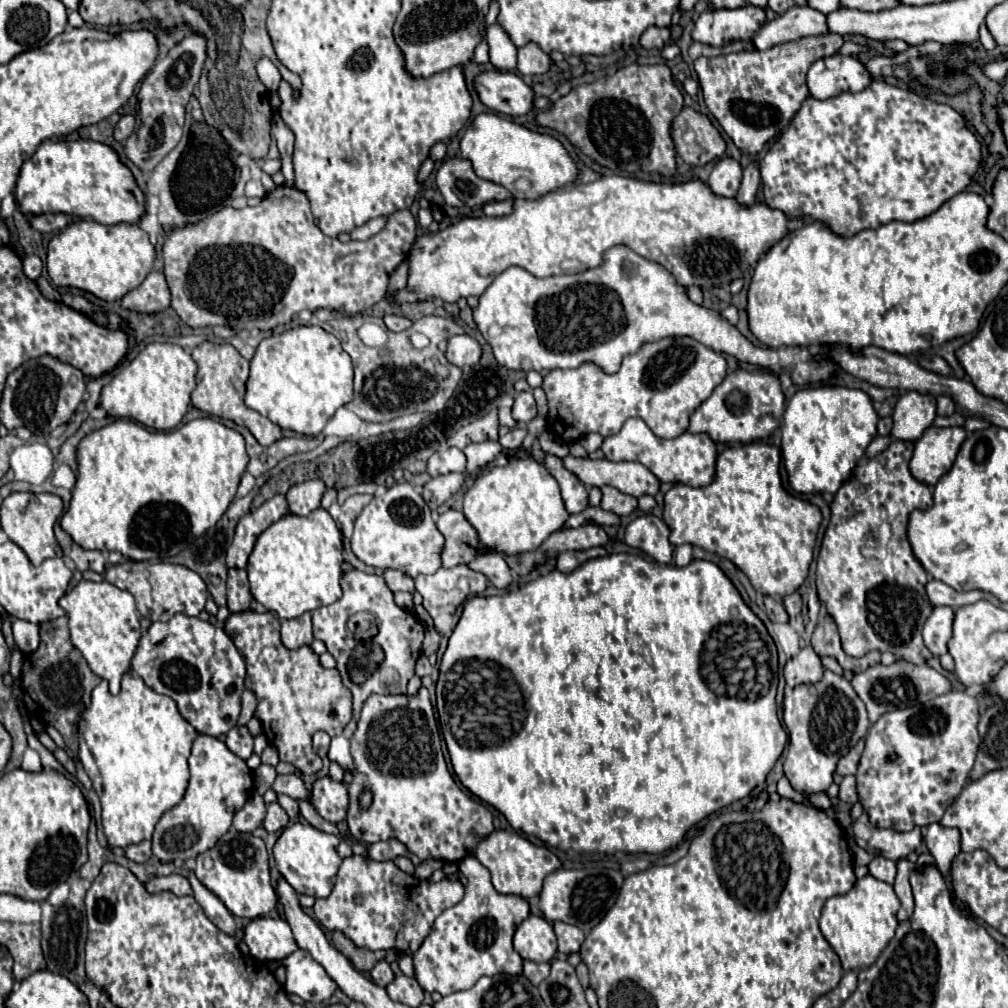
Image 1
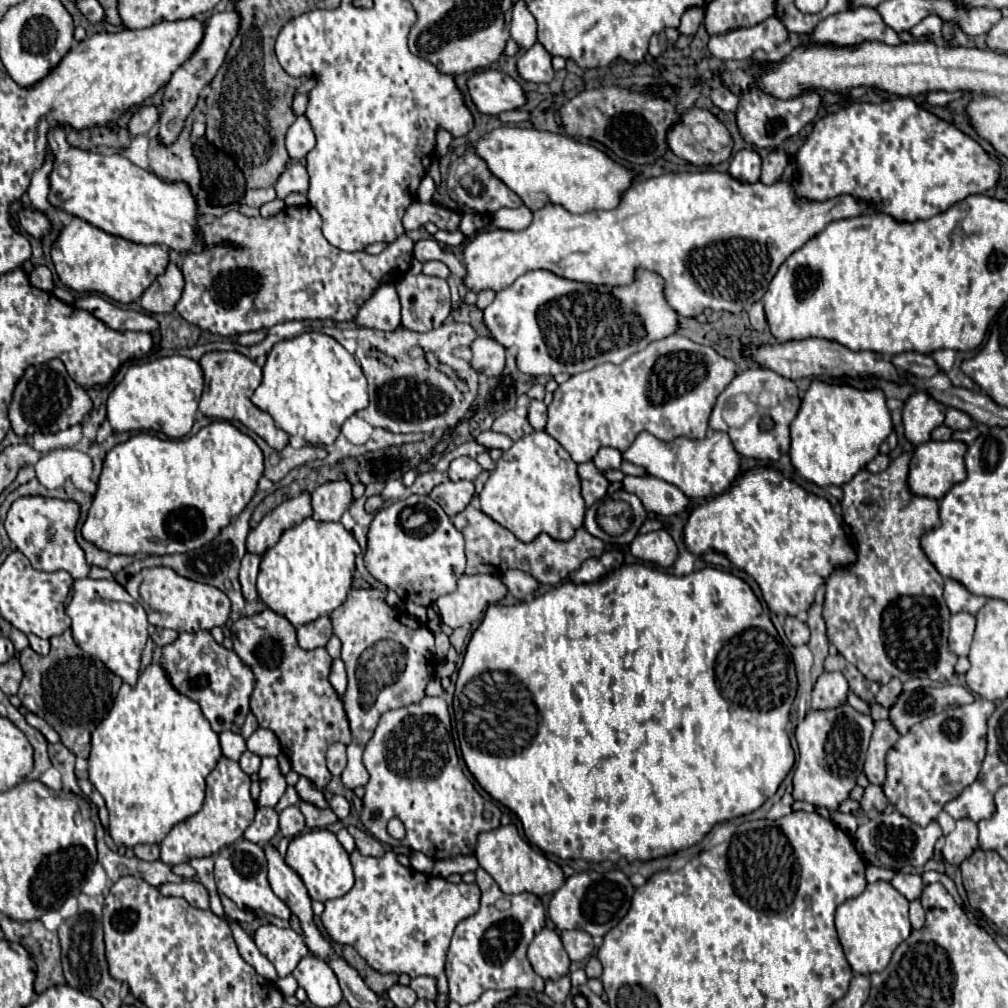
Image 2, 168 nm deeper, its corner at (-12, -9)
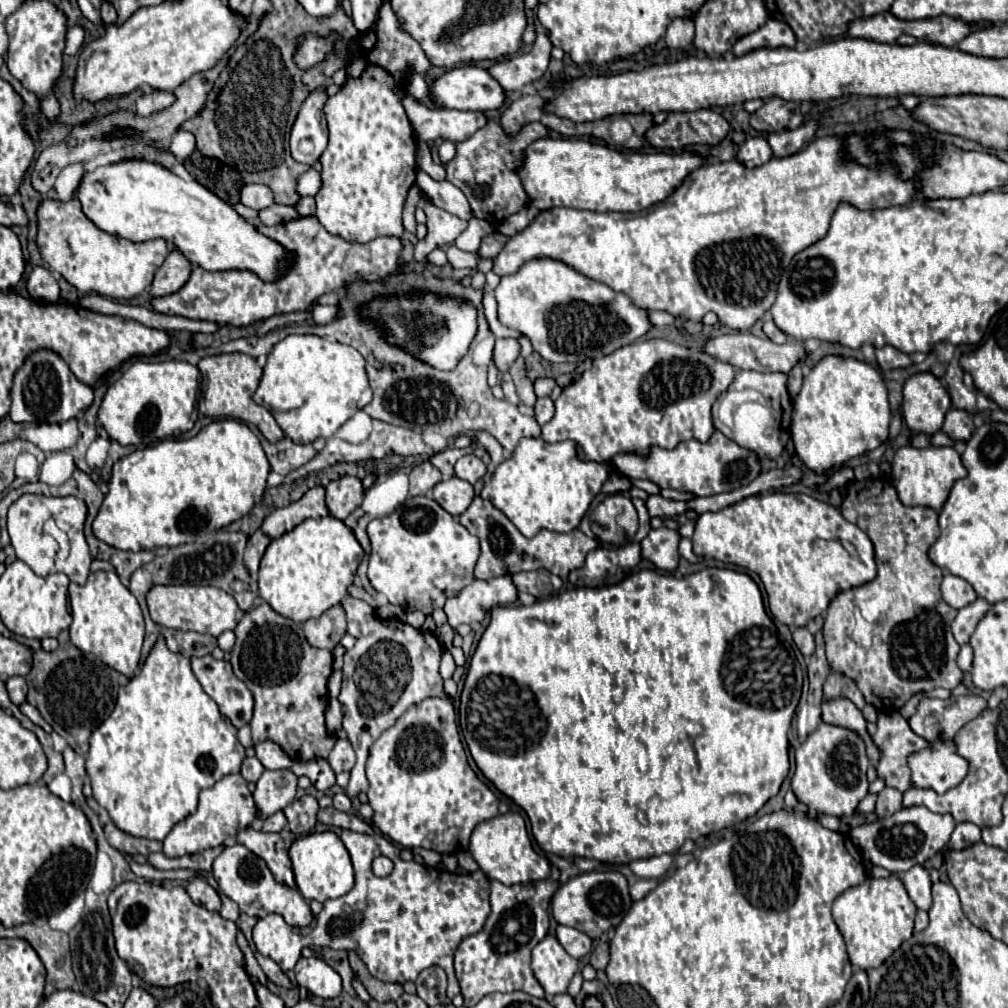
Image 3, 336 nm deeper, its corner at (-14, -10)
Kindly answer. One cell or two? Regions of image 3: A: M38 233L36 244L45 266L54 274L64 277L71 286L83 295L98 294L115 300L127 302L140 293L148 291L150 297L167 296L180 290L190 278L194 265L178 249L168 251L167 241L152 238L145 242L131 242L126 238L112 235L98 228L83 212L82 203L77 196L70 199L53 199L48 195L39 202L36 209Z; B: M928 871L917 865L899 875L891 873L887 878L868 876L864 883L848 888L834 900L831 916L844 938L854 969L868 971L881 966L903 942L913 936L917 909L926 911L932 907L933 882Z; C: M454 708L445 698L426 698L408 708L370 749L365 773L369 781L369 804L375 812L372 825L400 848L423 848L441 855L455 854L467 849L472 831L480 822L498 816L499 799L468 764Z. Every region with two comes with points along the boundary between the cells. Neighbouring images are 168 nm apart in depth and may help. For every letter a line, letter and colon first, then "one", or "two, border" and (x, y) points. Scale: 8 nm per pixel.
A: two, border (169, 252), (155, 270), (148, 291)
B: two, border (899, 875), (899, 879), (903, 883), (907, 894), (917, 908)
C: one

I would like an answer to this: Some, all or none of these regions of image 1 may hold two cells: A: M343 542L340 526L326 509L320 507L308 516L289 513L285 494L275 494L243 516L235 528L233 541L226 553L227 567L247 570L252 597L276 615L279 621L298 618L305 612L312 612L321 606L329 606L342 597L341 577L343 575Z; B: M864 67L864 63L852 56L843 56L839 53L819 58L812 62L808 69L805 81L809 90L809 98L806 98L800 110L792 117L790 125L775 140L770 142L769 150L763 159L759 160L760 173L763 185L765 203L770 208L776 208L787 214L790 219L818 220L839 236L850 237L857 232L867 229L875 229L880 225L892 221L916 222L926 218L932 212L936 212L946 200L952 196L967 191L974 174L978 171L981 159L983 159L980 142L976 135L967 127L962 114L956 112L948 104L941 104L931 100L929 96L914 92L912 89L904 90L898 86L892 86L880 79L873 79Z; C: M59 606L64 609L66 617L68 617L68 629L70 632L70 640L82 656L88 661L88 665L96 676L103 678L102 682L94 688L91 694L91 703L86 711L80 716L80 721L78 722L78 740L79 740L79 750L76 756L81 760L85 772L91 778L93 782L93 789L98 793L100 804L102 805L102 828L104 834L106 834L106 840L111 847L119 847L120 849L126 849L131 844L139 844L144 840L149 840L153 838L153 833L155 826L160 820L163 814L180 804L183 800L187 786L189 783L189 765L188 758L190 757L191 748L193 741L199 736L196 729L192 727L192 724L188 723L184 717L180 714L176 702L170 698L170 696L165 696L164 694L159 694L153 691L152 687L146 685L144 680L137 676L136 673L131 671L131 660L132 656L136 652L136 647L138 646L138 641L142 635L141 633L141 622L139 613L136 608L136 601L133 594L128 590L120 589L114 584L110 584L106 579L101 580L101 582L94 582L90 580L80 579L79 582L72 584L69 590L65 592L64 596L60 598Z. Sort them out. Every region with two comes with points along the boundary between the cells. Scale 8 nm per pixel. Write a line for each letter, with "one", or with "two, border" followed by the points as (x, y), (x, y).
A: two, border (289, 513), (282, 515), (274, 521), (255, 540), (247, 558), (246, 568)
B: two, border (873, 80), (859, 91), (843, 91), (826, 99), (819, 99), (811, 94), (809, 95)
C: two, border (130, 671), (121, 676), (120, 689), (115, 694), (108, 689), (108, 683), (103, 680)

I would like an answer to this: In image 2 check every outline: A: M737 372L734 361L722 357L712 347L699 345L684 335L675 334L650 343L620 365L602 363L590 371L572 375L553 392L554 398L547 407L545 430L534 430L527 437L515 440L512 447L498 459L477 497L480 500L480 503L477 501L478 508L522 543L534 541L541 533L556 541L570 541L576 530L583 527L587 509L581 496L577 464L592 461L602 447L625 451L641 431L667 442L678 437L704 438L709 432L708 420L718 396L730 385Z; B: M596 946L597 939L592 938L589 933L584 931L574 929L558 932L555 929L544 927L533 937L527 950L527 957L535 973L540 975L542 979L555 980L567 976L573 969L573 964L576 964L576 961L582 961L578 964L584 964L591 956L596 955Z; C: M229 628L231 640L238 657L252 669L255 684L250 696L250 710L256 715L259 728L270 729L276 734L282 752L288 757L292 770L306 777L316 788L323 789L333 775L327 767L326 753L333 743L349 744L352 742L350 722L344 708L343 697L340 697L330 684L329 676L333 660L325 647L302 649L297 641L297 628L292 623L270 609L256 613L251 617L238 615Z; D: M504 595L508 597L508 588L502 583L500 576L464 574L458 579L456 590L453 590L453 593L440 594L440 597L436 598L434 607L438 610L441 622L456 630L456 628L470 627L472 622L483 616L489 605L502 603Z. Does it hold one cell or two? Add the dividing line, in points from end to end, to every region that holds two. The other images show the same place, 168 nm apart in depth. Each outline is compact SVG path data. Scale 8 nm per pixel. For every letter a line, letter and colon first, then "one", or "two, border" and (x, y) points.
A: two, border (545, 429), (561, 447), (576, 464)
B: two, border (559, 932), (563, 948), (572, 964)
C: one
D: one

